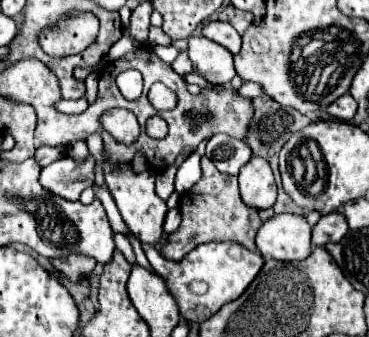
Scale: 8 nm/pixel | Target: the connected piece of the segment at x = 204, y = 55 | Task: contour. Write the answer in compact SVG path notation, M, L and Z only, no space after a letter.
M202 35L188 39L188 55L192 69L212 85L224 85L236 75L230 51Z

